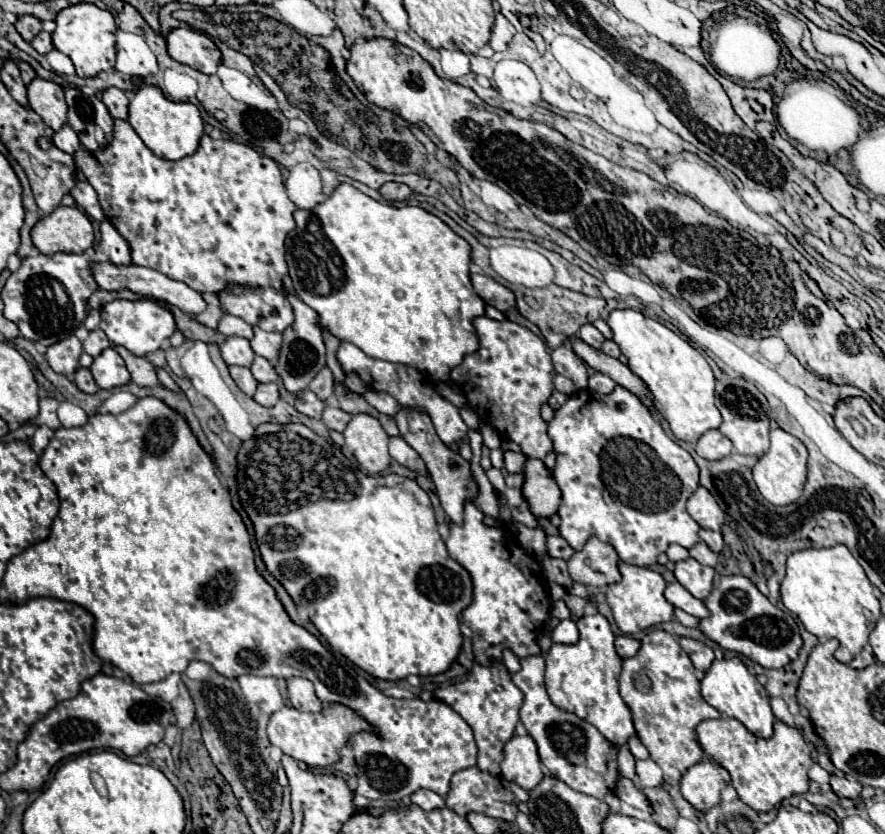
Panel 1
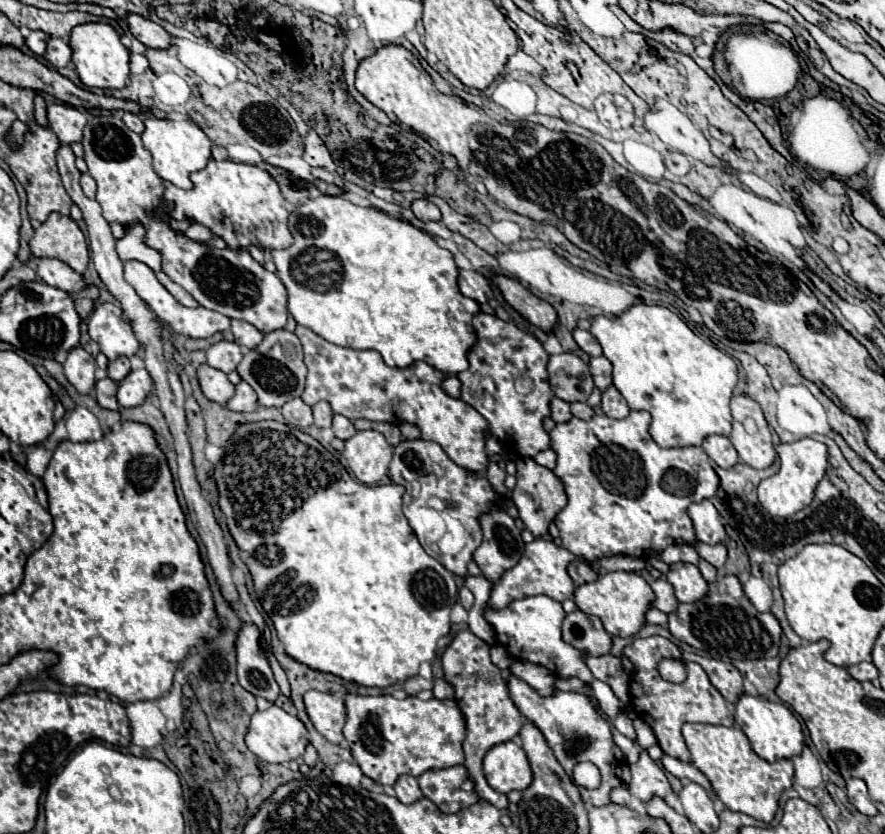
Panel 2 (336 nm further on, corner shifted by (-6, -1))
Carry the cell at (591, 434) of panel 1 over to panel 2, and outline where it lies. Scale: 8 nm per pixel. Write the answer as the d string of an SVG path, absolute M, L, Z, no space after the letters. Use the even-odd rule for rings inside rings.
M630 412L630 416L626 416L626 420L610 420L608 416L594 416L592 420L578 420L572 418L566 424L556 424L548 434L550 434L550 448L556 452L556 468L552 470L556 474L556 478L560 478L564 492L566 492L566 506L556 514L556 526L560 530L560 538L562 538L562 546L566 550L570 550L574 556L584 558L586 562L598 562L602 558L610 558L610 556L632 556L632 558L642 558L648 560L652 556L658 556L666 546L670 544L696 544L696 536L694 536L694 528L692 528L692 520L686 514L686 508L692 502L702 502L704 498L712 498L720 486L720 478L714 472L714 468L710 466L710 458L708 454L700 448L700 446L686 446L686 448L660 448L650 432L648 426L652 422L652 416L648 412Z

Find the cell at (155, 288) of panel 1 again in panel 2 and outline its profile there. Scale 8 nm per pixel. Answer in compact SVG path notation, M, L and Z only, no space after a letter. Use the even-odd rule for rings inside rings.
M30 258L36 264L36 274L48 286L66 290L66 292L80 292L84 288L84 278L76 274L68 264L56 258Z

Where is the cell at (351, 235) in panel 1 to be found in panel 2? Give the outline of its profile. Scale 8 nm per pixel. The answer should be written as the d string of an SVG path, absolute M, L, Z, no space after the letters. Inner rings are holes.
M318 196L314 200L308 200L304 204L300 204L292 214L290 214L290 232L294 236L292 246L282 248L282 250L270 250L270 258L276 266L276 274L282 280L282 284L288 290L288 312L294 316L294 320L310 330L314 330L318 336L326 338L332 344L338 346L348 346L354 350L378 350L380 356L384 358L384 362L388 366L394 368L408 368L416 362L428 362L430 366L446 372L446 374L460 374L468 368L468 360L466 360L466 352L470 350L470 346L474 344L476 336L472 330L472 318L474 314L480 312L478 302L466 298L460 294L458 290L458 268L454 264L454 258L448 250L440 248L426 232L414 228L412 224L408 224L406 220L394 218L386 212L374 210L374 208L362 208L352 204L348 198L344 196Z

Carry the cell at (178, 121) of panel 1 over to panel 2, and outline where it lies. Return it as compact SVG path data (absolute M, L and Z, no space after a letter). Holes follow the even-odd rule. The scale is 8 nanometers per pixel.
M148 116L144 124L146 124L146 130L142 134L142 142L144 142L144 148L148 148L152 154L154 172L162 180L172 182L178 188L190 190L194 186L190 182L190 174L202 170L210 160L210 148L212 148L210 138L192 122L174 122L168 118Z

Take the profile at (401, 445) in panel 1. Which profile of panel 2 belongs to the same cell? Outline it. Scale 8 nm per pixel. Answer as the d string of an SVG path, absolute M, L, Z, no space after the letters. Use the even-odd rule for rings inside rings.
M402 440L394 448L394 458L390 462L388 476L392 482L406 488L404 494L404 516L408 518L412 530L416 532L422 548L434 556L444 568L448 568L456 576L466 576L468 562L472 560L474 550L482 544L482 528L478 518L482 514L490 514L494 510L506 510L506 502L502 496L498 496L488 482L484 474L470 472L466 468L460 468L456 462L452 462L446 452L436 444L428 440ZM444 512L448 512L452 518L460 520L464 524L464 538L466 544L456 554L444 554L436 544L444 538L448 532Z

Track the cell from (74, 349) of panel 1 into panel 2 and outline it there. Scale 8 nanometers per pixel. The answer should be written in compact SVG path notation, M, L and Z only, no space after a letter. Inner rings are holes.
M74 348L68 354L68 360L64 364L64 374L68 382L80 392L80 394L90 394L94 390L96 378L96 362L94 358L84 350L84 348Z

